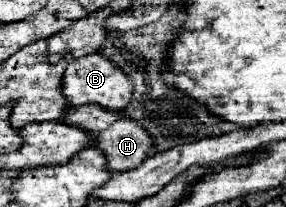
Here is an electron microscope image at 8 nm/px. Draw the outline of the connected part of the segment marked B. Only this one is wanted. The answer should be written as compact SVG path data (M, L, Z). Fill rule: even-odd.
M93 53L87 57L79 57L79 59L67 57L67 61L69 65L63 75L63 93L67 95L69 103L73 103L75 107L97 103L111 111L123 111L131 103L133 91L135 91L131 79L127 79L127 75L119 71L119 67L111 63L107 57L103 57L101 53Z

